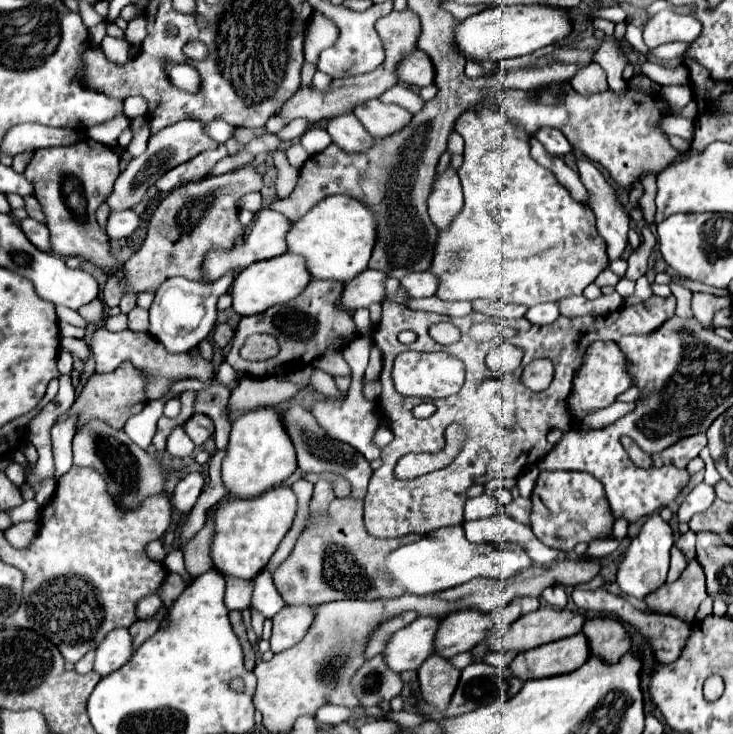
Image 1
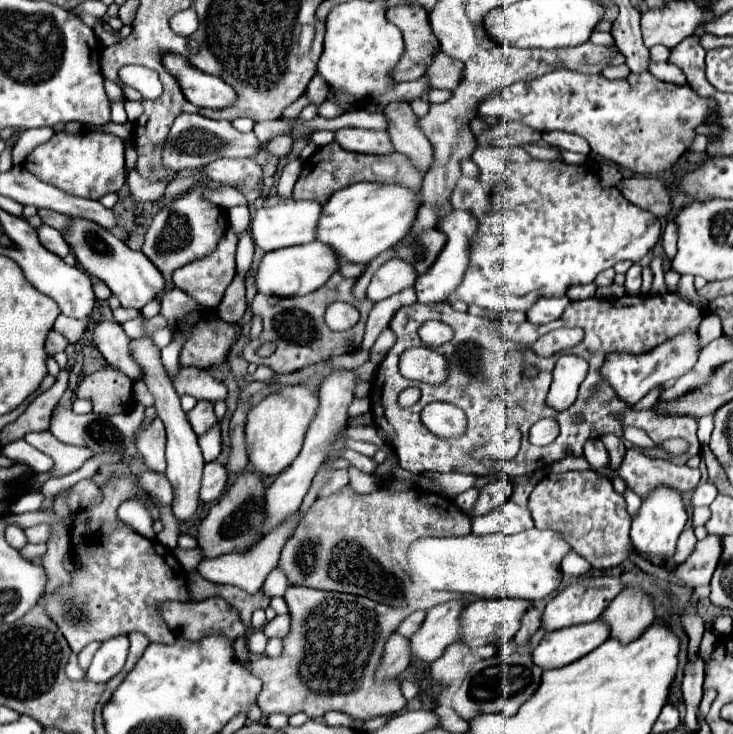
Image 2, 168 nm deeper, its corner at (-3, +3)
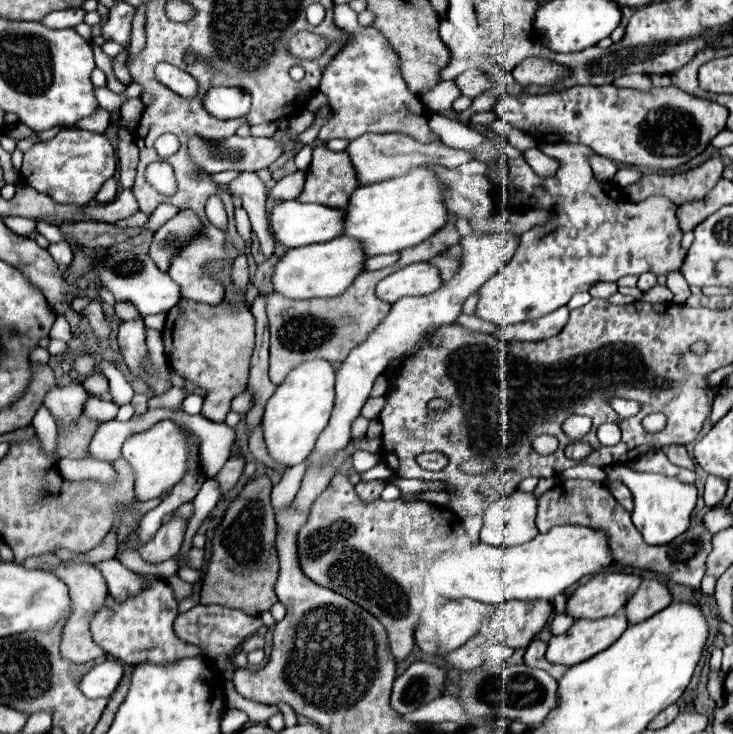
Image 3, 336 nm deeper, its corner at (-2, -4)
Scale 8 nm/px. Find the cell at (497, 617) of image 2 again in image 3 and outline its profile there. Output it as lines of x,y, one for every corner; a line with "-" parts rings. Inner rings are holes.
509,600
499,604
489,620
481,626
481,634
489,640
503,642
511,648
527,648
529,640
547,624
551,604
545,600
523,602

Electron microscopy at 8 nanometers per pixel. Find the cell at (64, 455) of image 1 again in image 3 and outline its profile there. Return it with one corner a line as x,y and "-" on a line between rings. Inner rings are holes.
89,398
83,404
83,414
91,420
97,420
97,422
113,420
117,416
117,410
119,410
119,406
115,402
103,400
103,398

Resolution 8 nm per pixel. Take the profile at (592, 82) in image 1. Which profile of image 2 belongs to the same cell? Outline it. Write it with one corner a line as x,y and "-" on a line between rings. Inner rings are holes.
618,65
618,67
608,67
602,71
602,75
606,79
626,79
630,75
630,69
628,65

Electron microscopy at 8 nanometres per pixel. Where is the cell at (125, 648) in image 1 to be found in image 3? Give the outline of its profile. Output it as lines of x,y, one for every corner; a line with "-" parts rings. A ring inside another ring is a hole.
105,660
95,664
79,682
79,690
87,698
109,698
123,676
123,664
119,660

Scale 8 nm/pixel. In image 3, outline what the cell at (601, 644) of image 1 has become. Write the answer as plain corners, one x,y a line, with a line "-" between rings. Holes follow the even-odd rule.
645,578
639,590
625,602
629,624
639,624
671,604
671,594
657,578

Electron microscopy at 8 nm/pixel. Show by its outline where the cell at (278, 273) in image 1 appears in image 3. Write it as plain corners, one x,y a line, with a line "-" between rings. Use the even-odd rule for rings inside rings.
345,236
333,238
325,244
313,244
305,248
287,250
273,270
273,290
291,300
303,298
329,298
345,292
345,288
363,272
365,254
357,240
345,240

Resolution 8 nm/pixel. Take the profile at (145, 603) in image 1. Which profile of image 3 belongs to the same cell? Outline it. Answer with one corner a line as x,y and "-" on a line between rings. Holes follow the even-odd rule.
197,604
189,612
183,612
175,618
173,630
175,630
179,640
199,646
207,654
207,658
213,660
215,668
225,676
225,680
231,680
233,672
235,672
233,664
231,664
233,652
239,648
239,644
243,644
245,638
253,636
261,626
263,626
263,622
261,622
259,616
249,616
241,610
231,610
231,608
225,608
225,606

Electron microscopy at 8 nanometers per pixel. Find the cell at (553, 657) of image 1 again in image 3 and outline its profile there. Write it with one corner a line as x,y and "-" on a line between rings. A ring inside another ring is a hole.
623,614
599,620
577,620
565,634
551,636
545,658
551,664
575,666
609,648
627,626
629,624

